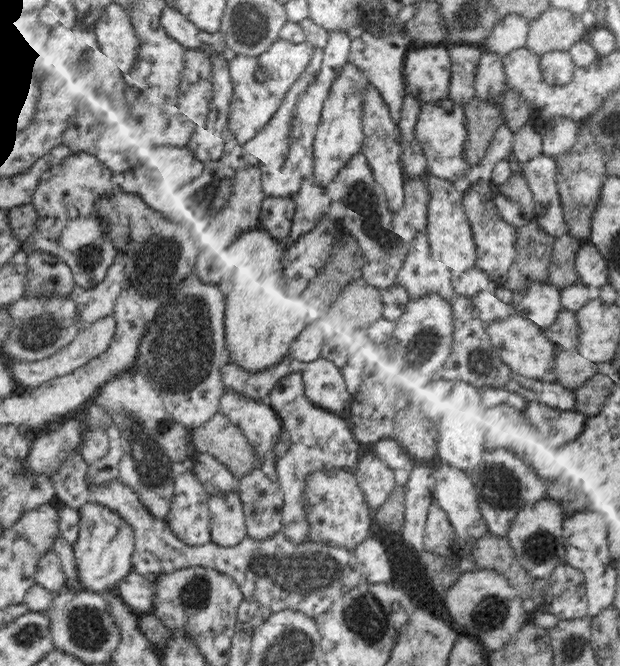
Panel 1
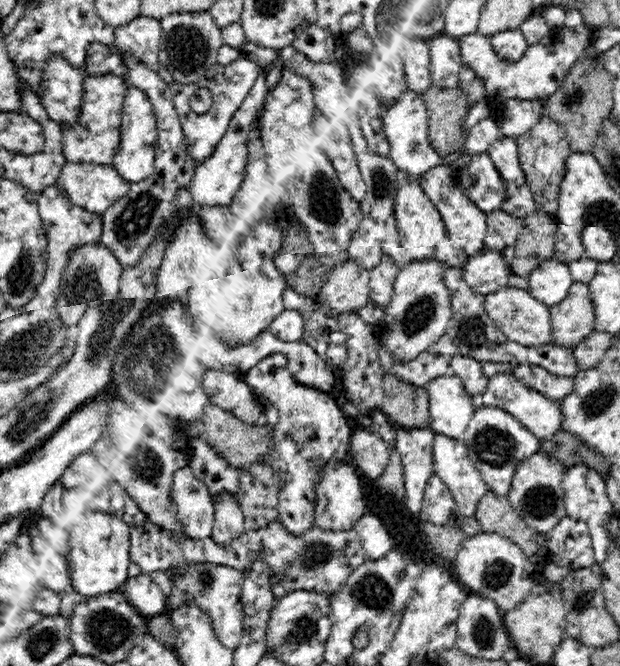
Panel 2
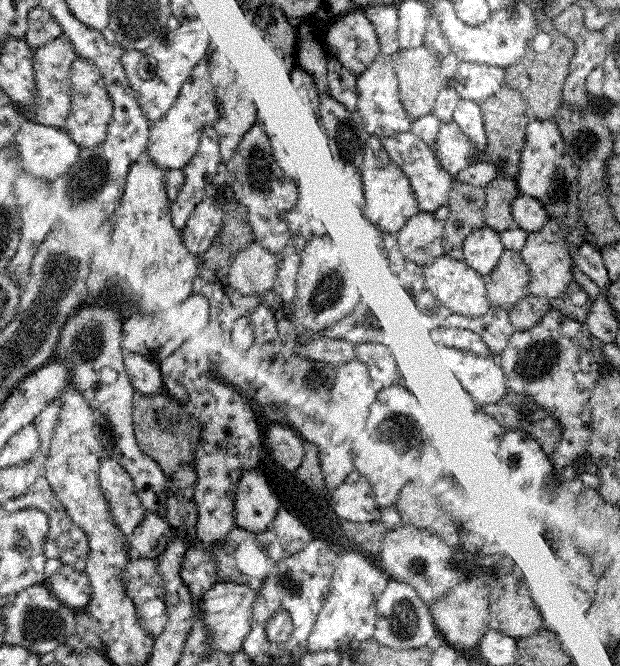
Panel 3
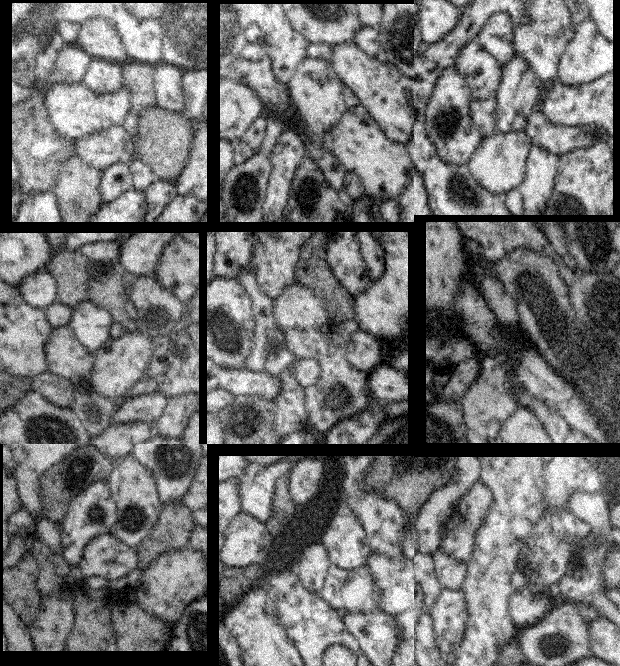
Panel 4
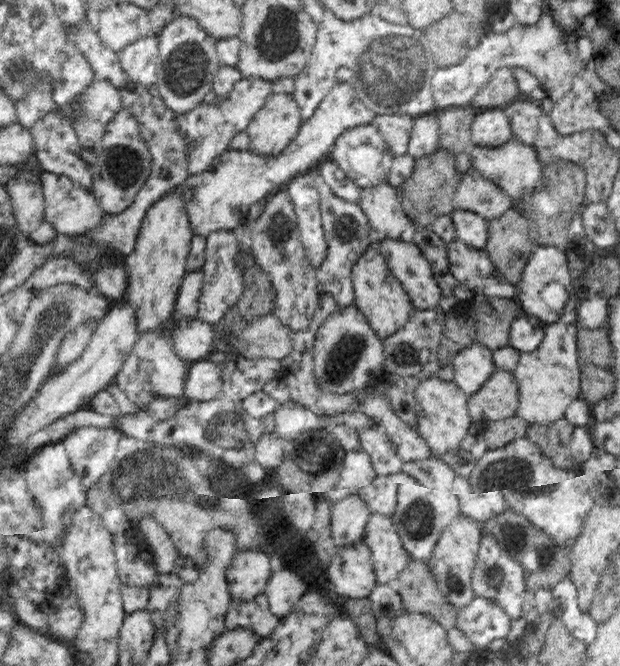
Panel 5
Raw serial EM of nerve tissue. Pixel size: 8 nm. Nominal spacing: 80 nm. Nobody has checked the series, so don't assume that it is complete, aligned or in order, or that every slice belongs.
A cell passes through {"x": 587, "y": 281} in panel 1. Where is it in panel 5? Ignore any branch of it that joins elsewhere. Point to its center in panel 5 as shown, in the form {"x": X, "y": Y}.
{"x": 526, "y": 334}

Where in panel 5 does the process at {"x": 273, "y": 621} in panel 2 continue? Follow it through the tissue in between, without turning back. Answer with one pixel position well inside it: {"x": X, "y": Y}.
{"x": 237, "y": 644}

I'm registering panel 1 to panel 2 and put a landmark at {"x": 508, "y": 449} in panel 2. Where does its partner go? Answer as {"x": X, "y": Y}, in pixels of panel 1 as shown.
{"x": 513, "y": 491}

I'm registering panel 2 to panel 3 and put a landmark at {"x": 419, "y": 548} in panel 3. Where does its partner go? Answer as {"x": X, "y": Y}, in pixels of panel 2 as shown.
{"x": 497, "y": 558}

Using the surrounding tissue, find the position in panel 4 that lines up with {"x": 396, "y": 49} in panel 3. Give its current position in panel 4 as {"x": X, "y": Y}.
{"x": 187, "y": 112}

